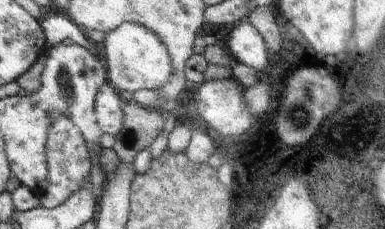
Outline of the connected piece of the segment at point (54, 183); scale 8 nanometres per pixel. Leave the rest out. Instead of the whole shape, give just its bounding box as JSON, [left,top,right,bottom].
[41,113,91,209]

